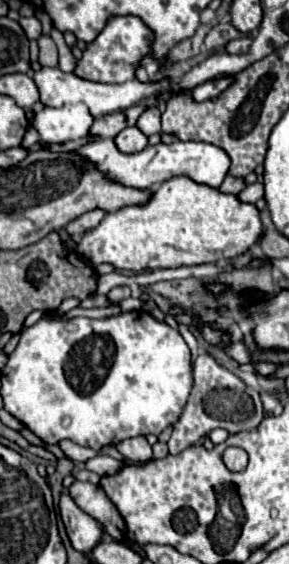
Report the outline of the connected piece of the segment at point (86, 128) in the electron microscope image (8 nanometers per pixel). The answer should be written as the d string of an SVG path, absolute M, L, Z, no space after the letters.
M66 104L62 108L44 108L44 110L36 112L30 126L38 130L42 142L62 144L62 142L68 142L68 140L78 140L78 138L88 136L92 122L94 122L94 118L90 116L90 112L84 104Z

